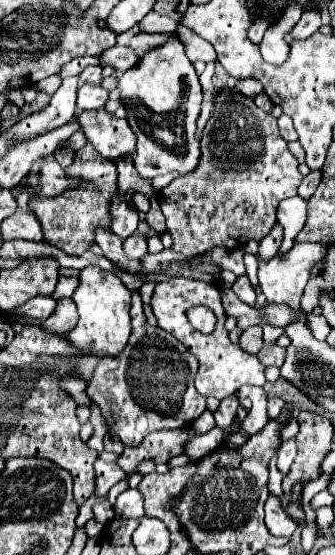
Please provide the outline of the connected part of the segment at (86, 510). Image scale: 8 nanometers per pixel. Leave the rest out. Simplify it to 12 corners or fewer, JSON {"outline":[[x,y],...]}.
{"outline":[[92,495],[80,507],[76,519],[78,527],[84,527],[88,519],[92,519],[92,507],[106,497]]}

